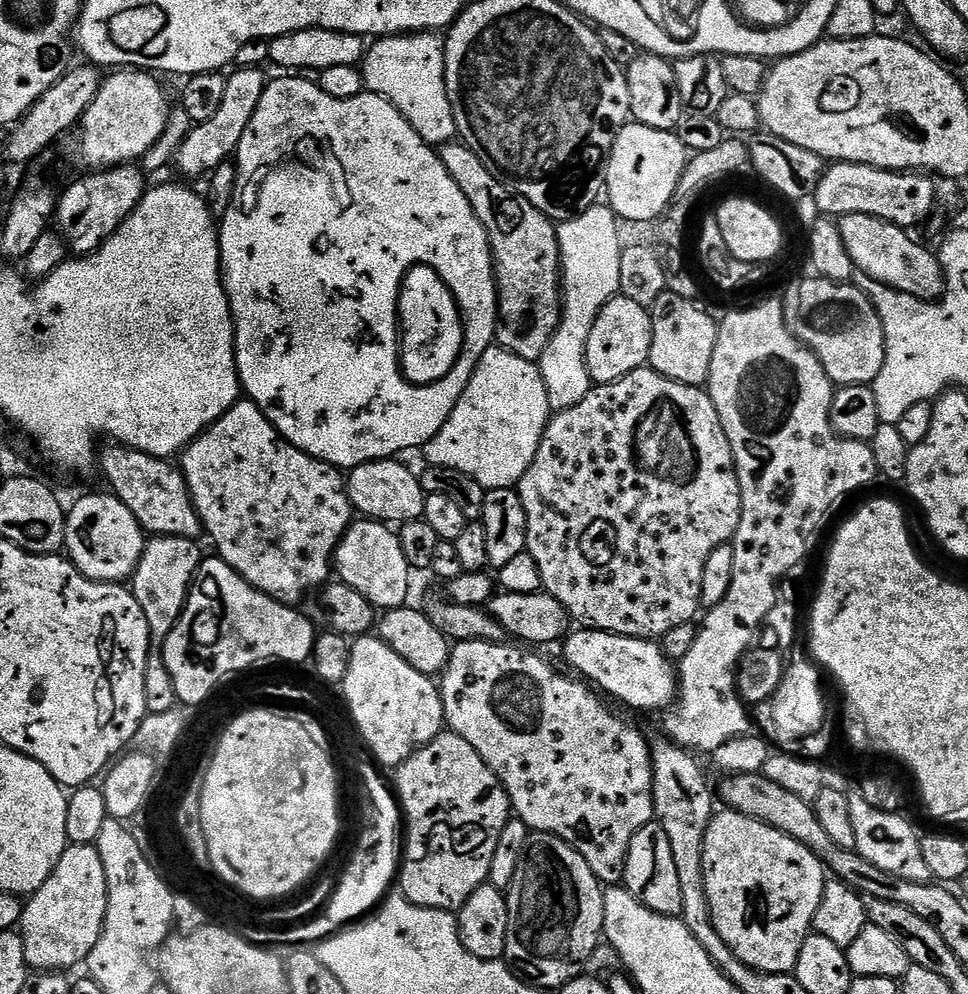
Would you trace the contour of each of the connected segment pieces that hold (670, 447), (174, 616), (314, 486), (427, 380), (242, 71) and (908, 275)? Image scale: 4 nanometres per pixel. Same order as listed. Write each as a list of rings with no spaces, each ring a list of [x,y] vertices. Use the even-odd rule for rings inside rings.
[[[651,366],[634,370],[630,374],[626,374],[626,378],[622,378],[618,382],[595,385],[592,391],[586,394],[586,398],[582,398],[582,402],[578,402],[578,406],[559,409],[549,419],[548,428],[544,431],[544,437],[538,446],[538,454],[534,454],[534,462],[530,466],[530,470],[526,470],[526,474],[520,480],[518,491],[522,498],[522,506],[526,510],[526,530],[528,531],[526,534],[526,542],[528,543],[526,550],[530,554],[530,558],[534,558],[534,563],[538,566],[538,574],[542,574],[542,582],[544,583],[543,591],[549,592],[567,610],[569,617],[575,623],[577,620],[577,625],[585,628],[595,628],[597,632],[610,632],[614,636],[637,636],[640,640],[663,638],[667,632],[674,630],[674,626],[691,624],[697,619],[698,613],[702,608],[700,591],[702,590],[702,573],[706,570],[706,562],[710,559],[710,554],[714,554],[714,550],[718,550],[718,546],[729,543],[732,537],[736,535],[738,522],[740,521],[740,507],[742,506],[740,483],[738,482],[730,438],[726,438],[726,430],[722,430],[722,422],[718,418],[718,410],[714,410],[714,402],[708,397],[707,391],[703,387],[694,384],[674,382],[670,378],[666,378],[662,374],[655,372]]]
[[[152,536],[145,543],[144,553],[136,566],[136,571],[130,577],[130,591],[133,598],[142,606],[142,614],[146,614],[148,631],[153,637],[163,638],[178,622],[178,618],[184,609],[184,603],[188,597],[188,587],[192,585],[192,579],[200,565],[202,553],[196,549],[197,545],[190,540],[183,540],[180,536]]]
[[[237,400],[230,411],[184,449],[178,467],[184,474],[203,531],[206,536],[208,532],[216,547],[215,555],[225,560],[251,588],[265,592],[271,600],[296,606],[311,588],[319,590],[329,583],[336,546],[354,520],[345,473],[295,448],[253,400]]]
[[[417,264],[404,275],[404,282],[400,286],[400,307],[398,309],[398,351],[400,354],[400,367],[404,379],[412,384],[433,384],[454,366],[459,358],[464,341],[464,323],[460,321],[460,307],[452,297],[452,291],[442,282],[442,278],[432,268],[424,264]]]
[[[237,67],[235,71],[227,73],[226,94],[222,98],[222,107],[218,109],[218,114],[195,125],[176,151],[174,167],[184,176],[207,177],[218,165],[225,163],[242,142],[242,134],[246,134],[246,126],[250,126],[254,110],[258,110],[258,101],[269,81],[269,77],[264,76],[265,69]]]
[[[846,214],[839,217],[838,225],[846,252],[859,275],[887,284],[896,292],[917,296],[919,300],[935,302],[943,297],[944,271],[939,255],[919,244],[905,229],[870,214]]]

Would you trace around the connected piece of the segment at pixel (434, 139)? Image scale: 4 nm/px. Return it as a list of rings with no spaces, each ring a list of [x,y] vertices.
[[[436,32],[382,36],[365,51],[362,61],[365,89],[387,98],[417,134],[433,146],[451,144],[458,136],[444,77],[445,41],[438,37]]]

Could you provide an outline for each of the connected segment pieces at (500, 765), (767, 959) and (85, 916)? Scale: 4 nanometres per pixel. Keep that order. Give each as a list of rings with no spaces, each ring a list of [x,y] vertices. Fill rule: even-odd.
[[[485,640],[453,643],[448,664],[438,680],[444,723],[478,750],[482,762],[506,790],[515,819],[532,832],[548,832],[566,841],[586,858],[586,866],[590,866],[601,885],[619,885],[634,834],[654,820],[649,741],[644,741],[643,734],[622,717],[615,716],[587,683],[559,676],[532,653],[535,651],[520,648],[511,648],[508,642],[495,644]]]
[[[731,810],[717,811],[708,824],[708,829],[704,834],[704,849],[701,853],[704,864],[704,890],[708,900],[708,915],[712,918],[712,926],[720,935],[722,942],[728,949],[737,956],[747,968],[752,968],[761,974],[792,974],[796,971],[798,954],[802,950],[804,940],[813,931],[812,919],[822,902],[822,894],[826,883],[826,868],[821,857],[815,856],[808,849],[807,844],[799,844],[792,836],[782,834],[777,828],[766,826],[749,816],[743,816],[740,812]]]
[[[69,845],[58,866],[27,899],[18,925],[27,964],[35,971],[65,971],[85,961],[101,935],[107,910],[107,880],[95,845]]]

